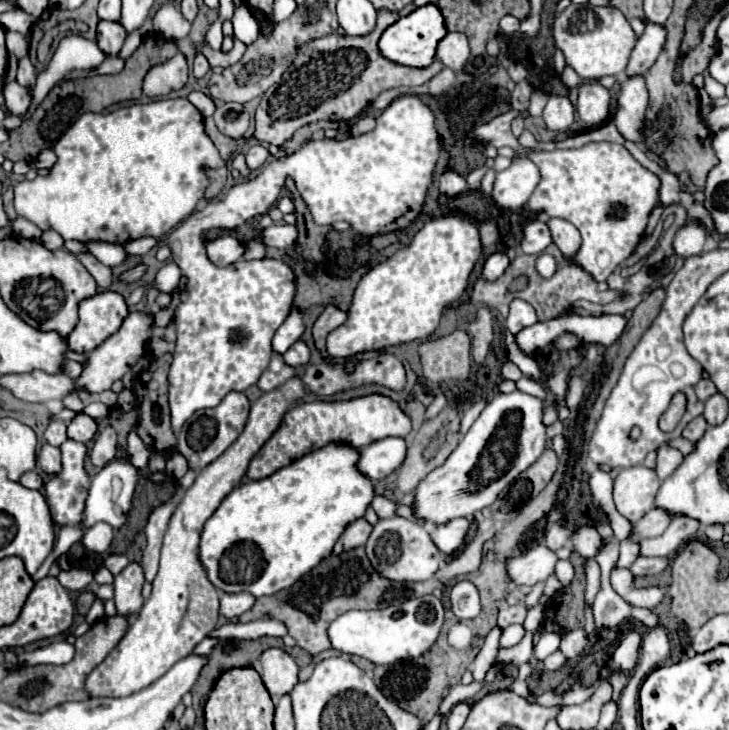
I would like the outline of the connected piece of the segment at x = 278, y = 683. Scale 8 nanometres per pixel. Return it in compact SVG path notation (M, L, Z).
M266 649L258 659L260 677L272 699L290 695L298 685L298 665L282 649Z

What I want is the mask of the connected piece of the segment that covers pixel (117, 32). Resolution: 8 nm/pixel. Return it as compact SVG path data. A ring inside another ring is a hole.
M100 21L98 23L98 47L106 55L118 55L126 39L126 31L122 29L120 23L112 21Z

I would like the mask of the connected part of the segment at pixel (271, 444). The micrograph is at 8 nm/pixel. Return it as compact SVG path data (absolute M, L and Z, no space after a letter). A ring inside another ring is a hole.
M368 395L368 397L354 399L354 401L302 403L284 415L276 435L272 435L250 461L246 477L248 479L270 477L278 469L286 467L288 461L296 461L296 459L304 457L306 453L322 449L330 443L344 443L354 449L362 449L388 435L406 437L410 433L410 429L412 429L410 419L402 413L402 409L394 401L390 401L388 397L382 397L382 395Z

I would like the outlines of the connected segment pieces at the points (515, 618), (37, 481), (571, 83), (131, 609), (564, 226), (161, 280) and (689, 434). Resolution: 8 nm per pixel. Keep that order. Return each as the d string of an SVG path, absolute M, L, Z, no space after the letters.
M518 603L518 605L504 605L500 607L500 613L498 613L498 625L504 629L512 623L524 623L526 619L526 605L524 603Z
M36 471L24 473L18 483L24 485L24 487L28 487L28 489L42 489L42 479L40 479L40 475Z
M566 67L566 69L564 69L564 73L562 73L560 81L562 81L562 83L564 83L564 87L568 87L568 89L574 89L574 87L582 85L582 79L580 79L580 77L570 69L570 67Z
M132 561L128 567L124 567L116 579L114 579L114 603L120 615L134 615L142 609L142 583L144 583L144 569L140 563Z
M548 219L548 229L552 233L552 241L558 245L564 257L574 257L580 245L580 233L578 229L568 223L566 219Z
M168 263L168 265L164 265L164 267L156 273L154 281L152 281L148 287L154 287L154 289L164 291L164 293L172 293L172 291L176 289L180 277L182 277L182 271L178 269L178 265Z
M696 417L694 421L690 421L688 425L686 425L686 429L682 431L682 437L686 437L688 441L698 441L698 437L702 437L702 433L708 429L708 423L706 423L706 419L704 417Z

